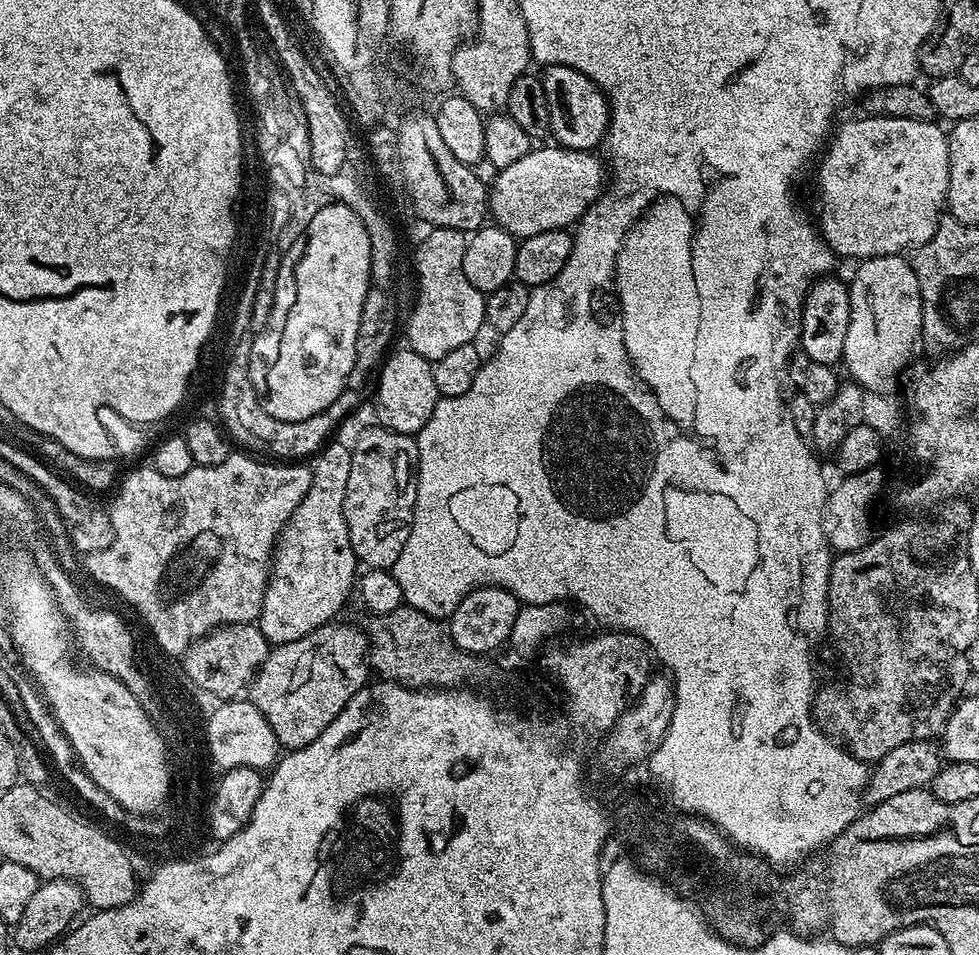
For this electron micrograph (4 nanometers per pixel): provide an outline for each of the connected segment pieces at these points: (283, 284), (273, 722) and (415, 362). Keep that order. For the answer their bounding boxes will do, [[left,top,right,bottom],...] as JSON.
[[250,203,373,423],[246,622,370,750],[376,346,442,436]]

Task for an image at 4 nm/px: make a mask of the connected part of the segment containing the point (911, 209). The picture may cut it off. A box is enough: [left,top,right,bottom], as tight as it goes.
[816,114,950,262]

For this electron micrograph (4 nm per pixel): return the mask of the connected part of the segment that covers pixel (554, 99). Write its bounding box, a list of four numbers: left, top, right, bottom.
[543,64,610,152]

